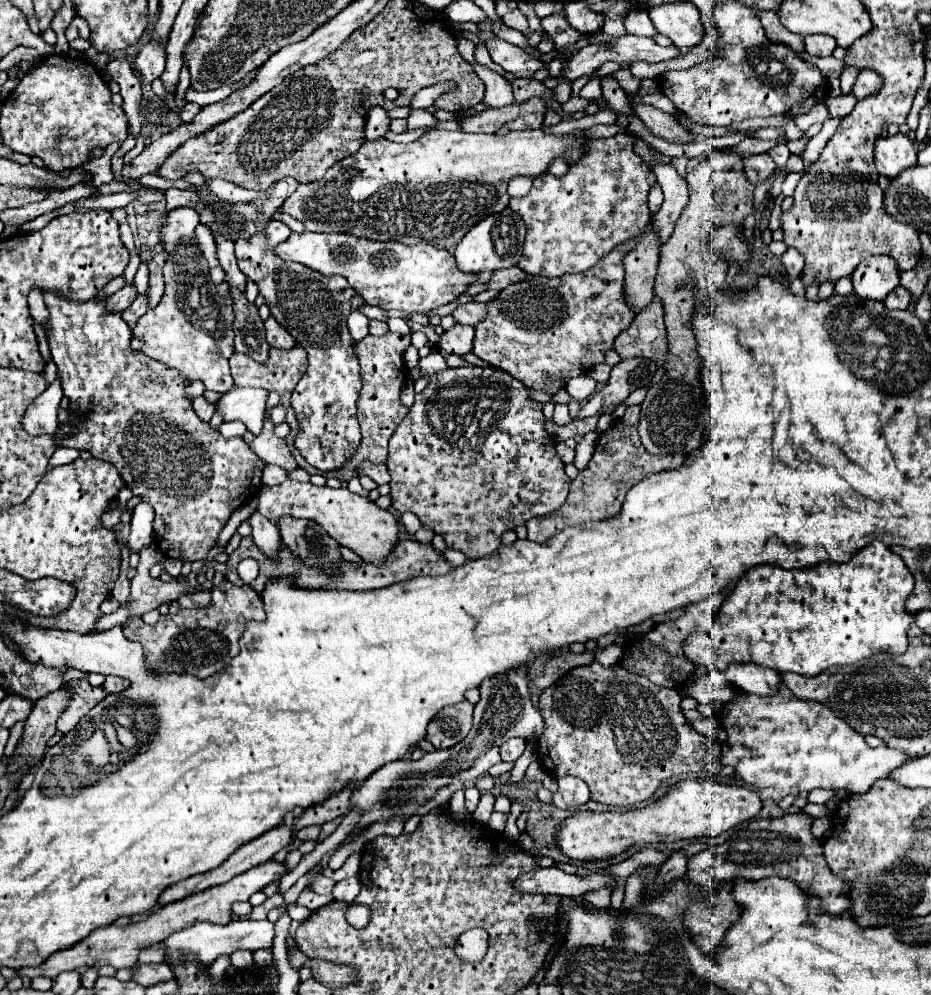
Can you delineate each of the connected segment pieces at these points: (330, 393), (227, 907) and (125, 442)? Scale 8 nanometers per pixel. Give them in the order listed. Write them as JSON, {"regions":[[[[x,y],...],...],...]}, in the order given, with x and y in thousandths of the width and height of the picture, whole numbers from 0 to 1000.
{"regions":[[[[288,222],[281,232],[253,242],[251,252],[258,272],[277,284],[279,296],[286,301],[292,319],[296,319],[299,325],[331,353],[331,371],[314,395],[314,409],[322,423],[318,449],[335,469],[352,473],[367,469],[387,445],[382,403],[387,399],[389,379],[385,359],[378,351],[378,339],[372,329],[372,319],[378,315],[378,298],[382,294],[365,276],[348,278],[329,266],[296,258],[296,246],[309,236],[311,230],[307,224]]],[[[286,865],[277,871],[271,871],[269,875],[253,879],[249,885],[241,887],[241,889],[230,889],[226,893],[221,893],[221,897],[213,897],[208,902],[200,902],[198,906],[189,906],[183,910],[176,910],[172,914],[168,914],[165,918],[159,920],[159,924],[148,926],[148,928],[140,928],[135,932],[127,932],[127,930],[116,930],[116,932],[107,932],[101,938],[97,938],[97,942],[92,942],[90,946],[82,948],[75,954],[69,956],[60,956],[56,958],[43,972],[41,978],[45,982],[54,982],[58,984],[62,978],[67,976],[77,976],[84,972],[105,972],[105,970],[120,970],[125,974],[131,972],[142,972],[148,964],[148,958],[161,950],[174,948],[180,940],[206,932],[215,926],[226,926],[226,928],[234,928],[234,930],[243,930],[249,924],[249,908],[251,906],[266,906],[271,897],[281,895],[290,885],[303,881],[307,877],[305,867],[296,867],[296,865]]],[[[58,292],[47,294],[47,305],[54,315],[49,323],[49,337],[56,361],[62,367],[69,397],[75,401],[77,415],[95,415],[95,419],[84,427],[67,427],[60,433],[62,445],[97,453],[103,461],[120,465],[135,483],[135,489],[144,497],[163,506],[168,514],[168,548],[178,560],[193,564],[219,562],[230,550],[234,536],[247,518],[279,495],[286,463],[279,463],[262,441],[238,439],[236,433],[228,431],[208,415],[206,403],[198,399],[202,383],[193,379],[191,373],[180,371],[150,353],[142,353],[142,333],[129,315],[114,311],[114,301],[116,298],[77,303]]]]}

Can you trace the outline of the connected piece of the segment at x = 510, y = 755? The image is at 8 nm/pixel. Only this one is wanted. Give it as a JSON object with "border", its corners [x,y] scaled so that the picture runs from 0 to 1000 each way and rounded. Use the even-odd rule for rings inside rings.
{"border":[[[554,741],[554,743],[546,743],[544,747],[539,747],[539,749],[537,749],[537,759],[539,759],[539,765],[552,767],[552,765],[561,759],[563,749],[565,749],[565,745],[563,745],[563,743],[559,743],[559,741]]]}

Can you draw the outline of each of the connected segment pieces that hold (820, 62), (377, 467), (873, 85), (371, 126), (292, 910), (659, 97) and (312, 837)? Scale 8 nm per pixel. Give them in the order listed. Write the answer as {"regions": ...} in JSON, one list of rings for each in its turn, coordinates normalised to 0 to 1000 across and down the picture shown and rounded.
{"regions":[[[[868,53],[857,54],[857,56],[869,63],[876,65],[888,80],[901,77],[909,66],[907,60],[898,59],[895,56],[882,58],[871,56]]],[[[389,465],[389,467],[385,467],[385,475],[387,477],[395,477],[406,487],[419,485],[419,477],[417,477],[417,471],[415,471],[412,465]]],[[[926,69],[926,71],[922,73],[922,79],[919,79],[917,87],[915,87],[915,95],[917,95],[919,99],[926,99],[926,97],[943,91],[943,89],[945,89],[945,83],[947,83],[947,81],[945,81],[945,77],[943,77],[941,73],[937,73],[937,71],[932,71],[932,69]]],[[[404,106],[404,110],[397,110],[397,114],[395,114],[395,122],[393,122],[393,140],[400,140],[400,138],[406,140],[406,138],[410,138],[410,136],[415,134],[417,126],[419,126],[419,120],[417,120],[412,108]]],[[[318,908],[309,909],[309,917],[313,924],[318,926],[329,926],[335,919],[332,914]]],[[[712,93],[685,95],[685,97],[683,97],[683,101],[687,102],[687,104],[696,104],[697,106],[700,106],[721,116],[727,113],[727,110],[723,104]]],[[[335,829],[335,831],[327,831],[327,833],[322,833],[320,837],[318,837],[318,841],[322,843],[322,845],[339,845],[342,843],[342,839],[344,839],[344,833],[346,833],[346,829]]]]}

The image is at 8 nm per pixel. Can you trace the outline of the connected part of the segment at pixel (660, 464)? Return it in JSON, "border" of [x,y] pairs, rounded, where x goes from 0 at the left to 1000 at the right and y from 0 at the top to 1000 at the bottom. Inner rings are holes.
{"border":[[[675,407],[670,419],[666,421],[666,437],[664,437],[662,427],[644,437],[638,457],[632,463],[629,471],[621,473],[621,479],[612,485],[612,497],[608,506],[604,508],[604,512],[591,518],[584,518],[584,520],[569,522],[565,526],[569,544],[584,546],[591,538],[595,538],[597,534],[610,528],[619,528],[627,524],[642,524],[642,522],[653,522],[653,520],[664,518],[668,504],[672,499],[672,493],[679,489],[679,485],[687,483],[696,475],[726,471],[735,465],[735,459],[730,461],[728,459],[705,459],[692,451],[685,439],[685,417],[687,417],[687,407]]]}

